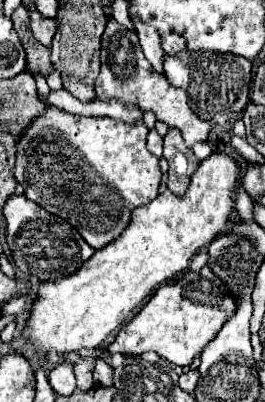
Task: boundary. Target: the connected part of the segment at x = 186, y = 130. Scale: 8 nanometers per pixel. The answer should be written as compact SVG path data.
M115 19L107 21L103 33L103 69L99 73L99 79L95 81L95 91L97 97L103 101L119 99L125 105L137 105L141 111L153 111L159 121L167 123L167 127L175 127L183 133L187 147L205 143L211 133L209 121L199 119L187 105L187 93L169 85L165 75L159 75L151 69L151 63L139 49L137 33L119 25Z

